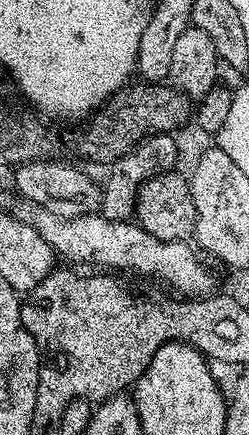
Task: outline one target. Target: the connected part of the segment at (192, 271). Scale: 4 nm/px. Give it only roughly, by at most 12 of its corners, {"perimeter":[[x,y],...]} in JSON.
{"perimeter":[[98,212],[32,218],[74,262],[140,270],[183,299],[215,293],[189,241],[156,240]]}

